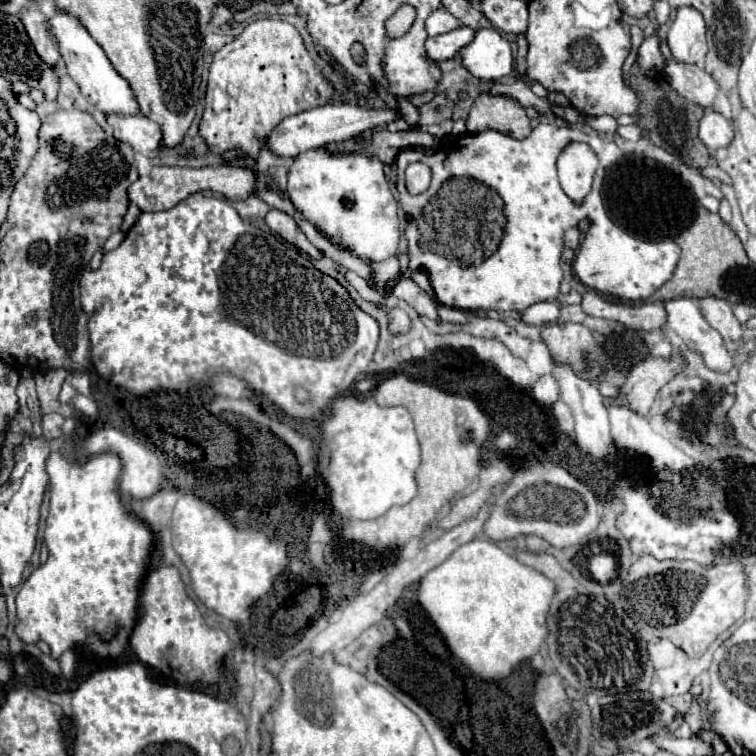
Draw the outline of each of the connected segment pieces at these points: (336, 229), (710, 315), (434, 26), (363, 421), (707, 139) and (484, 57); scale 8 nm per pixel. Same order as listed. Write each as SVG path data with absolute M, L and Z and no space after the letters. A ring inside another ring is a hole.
M314 148L314 150L308 150L308 152L302 152L296 156L294 160L294 166L290 168L290 174L288 174L288 198L292 200L292 204L296 206L296 210L302 212L302 216L320 232L326 234L326 238L332 242L332 244L340 244L342 248L348 248L356 258L364 260L364 262L382 262L390 256L396 256L398 254L398 240L400 240L400 230L398 230L398 214L396 214L396 200L390 192L390 186L388 186L388 180L384 176L384 166L382 162L378 160L370 160L366 156L360 156L360 154L328 154L324 148Z
M702 298L698 300L698 304L704 318L724 336L724 340L742 340L744 326L736 320L736 316L732 314L732 306L726 300Z
M442 8L434 10L434 12L428 16L428 20L426 20L426 32L428 32L428 36L446 34L446 32L456 30L456 28L460 28L460 22L458 22L450 12L446 12L446 10L442 10Z
M342 396L334 400L330 406L330 414L324 420L324 440L322 450L330 454L330 462L320 462L320 472L330 488L330 502L336 512L344 518L358 518L370 520L382 516L394 504L406 504L410 498L416 496L414 486L414 470L420 462L418 438L414 434L414 424L410 422L410 414L402 406L382 408L370 398L358 396Z
M704 112L698 124L698 138L706 144L708 150L718 150L724 148L732 142L732 126L730 122L718 114L718 112Z
M476 30L474 40L460 48L464 68L480 80L498 80L512 72L510 44L496 30Z

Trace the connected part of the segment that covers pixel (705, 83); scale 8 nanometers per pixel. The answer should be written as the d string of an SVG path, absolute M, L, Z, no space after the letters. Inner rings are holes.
M670 60L666 66L666 76L670 86L688 102L702 106L702 108L710 108L716 100L716 92L718 92L718 84L714 82L714 78L704 72L702 68L694 66L686 66L682 62L674 62Z

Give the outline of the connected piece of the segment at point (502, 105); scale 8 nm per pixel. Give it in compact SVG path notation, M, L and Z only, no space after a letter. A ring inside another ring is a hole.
M482 94L476 98L470 114L466 118L466 130L470 134L480 134L484 130L498 130L514 136L518 140L530 134L530 120L524 108L506 96Z

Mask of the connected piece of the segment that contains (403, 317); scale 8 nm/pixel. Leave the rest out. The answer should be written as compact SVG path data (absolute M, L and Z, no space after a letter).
M388 308L388 332L392 336L400 336L400 334L406 334L410 330L410 318L408 314L402 310L402 308Z

